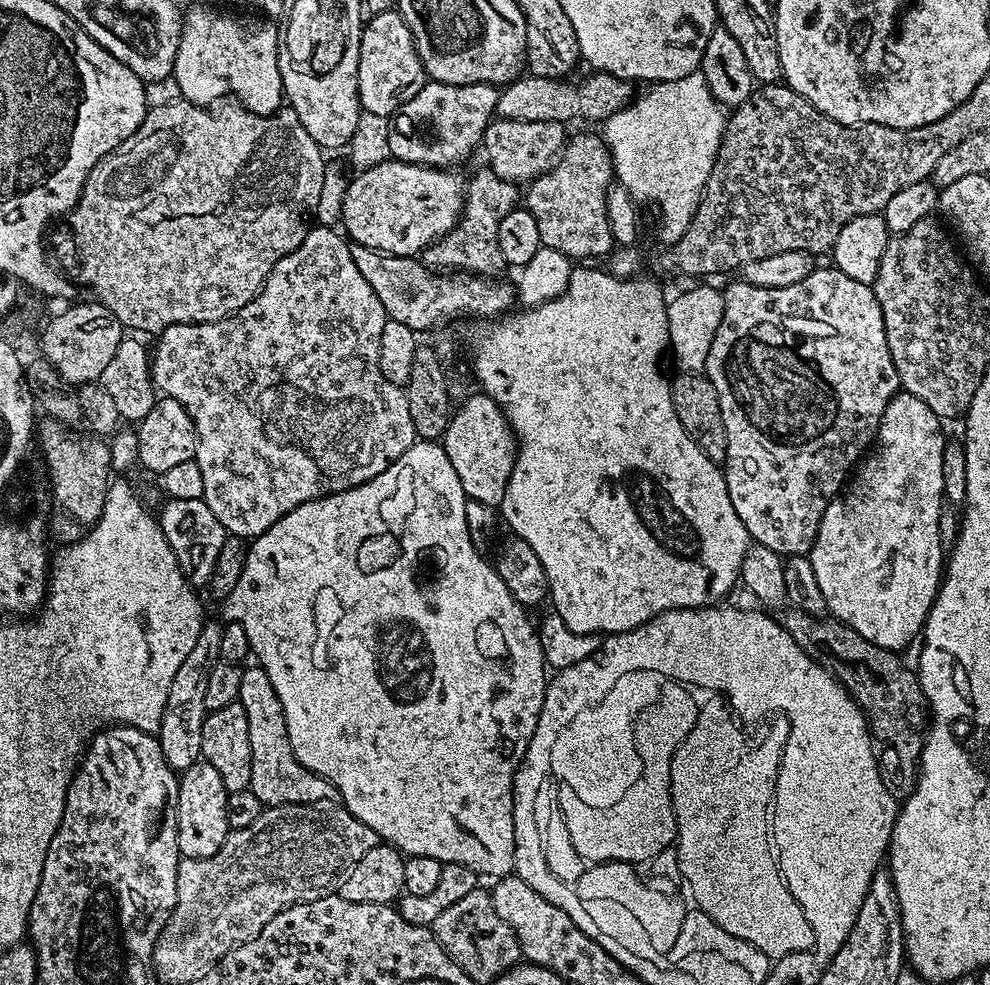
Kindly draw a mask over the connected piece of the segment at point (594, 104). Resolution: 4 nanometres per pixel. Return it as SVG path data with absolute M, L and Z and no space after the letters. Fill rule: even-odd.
M593 71L586 80L572 86L550 78L538 78L531 74L521 74L517 80L499 89L500 97L496 103L495 115L501 120L522 122L554 122L570 124L574 118L603 122L618 110L631 103L634 96L633 85L616 75Z

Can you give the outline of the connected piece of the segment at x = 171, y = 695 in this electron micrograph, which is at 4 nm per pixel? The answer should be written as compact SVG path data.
M205 619L190 654L186 654L170 690L166 694L166 710L162 714L158 739L160 749L166 762L173 770L183 770L201 759L203 722L209 712L206 710L206 682L210 679L210 670L221 663L220 647L222 646L221 621Z

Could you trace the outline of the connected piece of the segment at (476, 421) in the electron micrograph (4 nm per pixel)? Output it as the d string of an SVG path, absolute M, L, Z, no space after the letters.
M477 394L464 401L461 406L459 403L448 420L442 443L446 450L446 458L450 458L450 466L454 466L454 470L458 474L458 482L462 482L464 495L469 500L484 503L495 510L499 509L502 498L506 494L506 486L510 482L518 445L516 437L512 435L512 429L508 426L504 411L494 402L494 398Z

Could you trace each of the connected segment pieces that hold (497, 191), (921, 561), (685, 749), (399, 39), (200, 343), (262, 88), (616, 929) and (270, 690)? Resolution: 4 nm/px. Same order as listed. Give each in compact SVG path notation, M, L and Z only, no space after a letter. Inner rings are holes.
M481 166L476 173L466 180L464 190L464 209L460 211L460 221L454 225L441 240L424 249L422 259L427 268L431 268L437 274L471 274L473 276L483 276L485 278L496 278L505 271L506 265L502 258L502 249L498 247L498 222L510 214L512 208L517 207L516 200L517 185L508 180L498 178L492 169L487 166Z
M901 390L892 396L880 419L874 447L859 461L858 467L851 473L846 491L826 506L810 553L814 575L818 578L818 587L826 598L829 613L835 619L857 630L858 634L867 641L895 652L902 651L902 648L921 635L930 606L936 601L936 594L940 591L942 573L946 567L946 548L940 545L940 507L944 504L944 432L940 427L942 427L940 417L934 414L934 410L930 410L930 406L926 406L926 402L914 398L914 394Z
M706 702L699 705L694 730L690 730L690 734L686 734L686 738L680 743L678 750L674 750L674 758L670 762L670 790L676 815L676 839L674 841L676 867L679 875L681 877L684 875L684 880L688 883L693 898L696 899L695 907L710 918L714 918L714 922L718 922L718 926L722 926L722 930L726 930L726 934L734 934L734 938L742 938L742 942L750 942L750 946L758 946L758 950L762 950L762 954L766 954L773 962L790 954L811 952L816 946L814 930L810 926L810 922L806 922L806 914L802 910L802 906L798 906L794 894L790 894L784 877L780 874L780 865L772 861L772 856L768 856L768 840L764 840L764 804L768 804L768 792L772 792L772 776L776 776L776 756L780 756L780 744L784 744L784 739L779 734L766 734L757 742L756 746L748 745L744 739L741 739L741 733L737 727L733 727L730 713L724 711L722 702ZM696 828L700 828L700 840L712 840L712 844L708 844L708 848L716 848L716 872L700 872L700 848L704 848L704 844L696 844Z
M399 11L383 12L371 17L363 25L360 34L360 53L358 54L358 94L360 106L372 116L391 117L426 82L424 67L418 58L410 26L401 18Z
M316 226L306 234L302 246L286 258L282 258L270 270L266 282L260 292L246 306L242 306L231 316L206 322L205 324L175 324L165 332L159 333L160 340L150 352L152 361L152 382L163 395L182 402L182 406L190 414L196 427L195 462L198 470L202 470L203 500L210 510L214 510L214 518L222 522L225 533L245 538L261 536L278 518L290 514L302 502L317 500L342 490L350 490L359 484L374 479L382 470L386 470L405 452L418 437L414 430L414 421L410 419L410 402L406 398L404 388L394 382L386 382L382 374L382 366L378 366L378 342L382 338L382 326L388 315L382 310L382 302L378 302L378 294L370 290L366 278L354 266L352 249L349 241L332 226Z
M190 8L182 16L184 29L180 32L174 69L181 97L197 106L211 106L225 98L235 98L259 116L280 111L285 98L278 66L277 25L275 28L271 19L256 14L231 16L212 8Z
M606 862L605 864L593 864L585 867L582 878L576 883L575 890L578 898L582 898L582 906L586 914L594 918L598 930L602 930L604 936L609 936L619 941L620 933L620 908L629 912L636 919L638 927L644 931L648 944L654 951L660 954L668 953L678 939L678 933L682 931L682 918L686 908L676 900L655 892L644 885L644 880L639 876L637 869L626 862Z
M258 666L245 667L238 682L238 701L246 712L250 734L251 775L249 788L265 806L277 804L301 804L314 810L332 810L342 806L338 790L326 778L306 770L302 762L294 758L290 746L290 734L286 730L286 718L282 714L282 702L270 682L270 674Z

